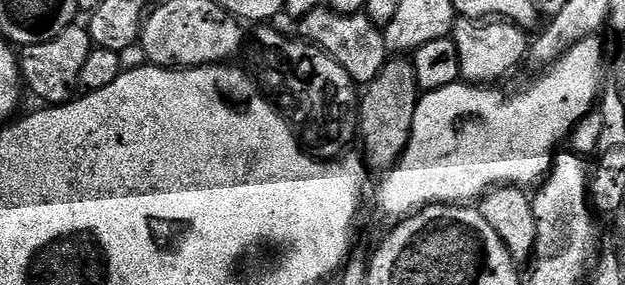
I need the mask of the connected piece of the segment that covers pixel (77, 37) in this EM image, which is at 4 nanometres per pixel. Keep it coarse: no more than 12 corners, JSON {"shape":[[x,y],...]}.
{"shape":[[85,25],[20,48],[22,84],[45,105],[68,103],[94,51]]}

